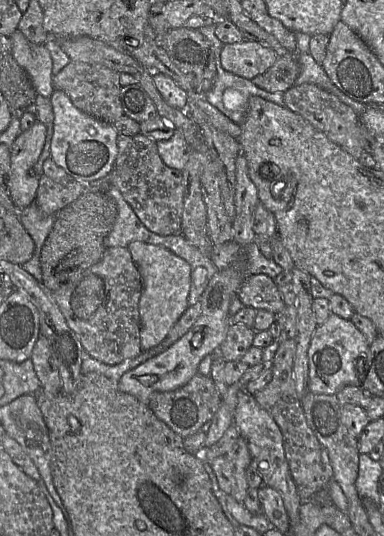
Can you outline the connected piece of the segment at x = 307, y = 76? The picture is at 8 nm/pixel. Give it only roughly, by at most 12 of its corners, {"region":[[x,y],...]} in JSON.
{"region":[[310,53],[297,54],[296,85],[315,84],[337,96],[358,116],[365,104],[351,99],[333,84]]}

